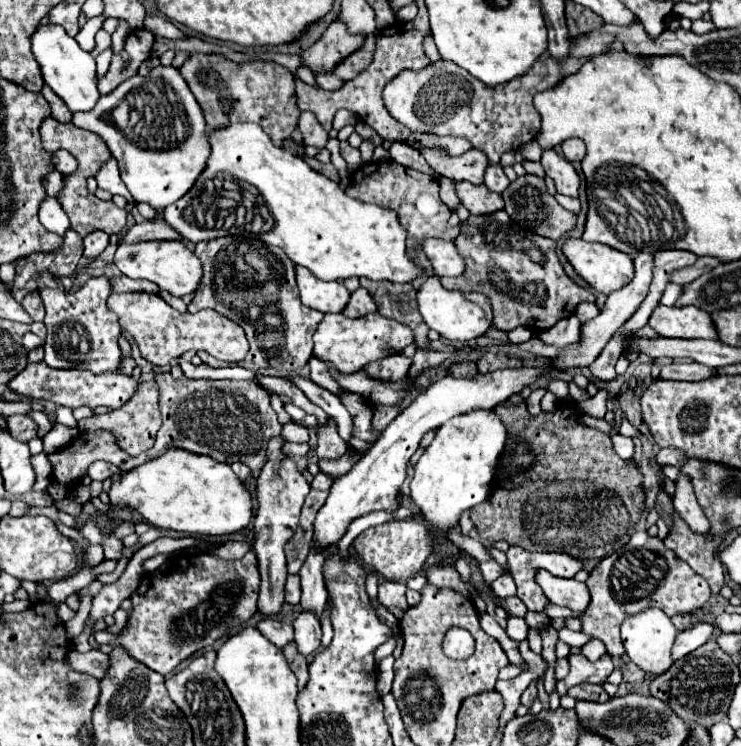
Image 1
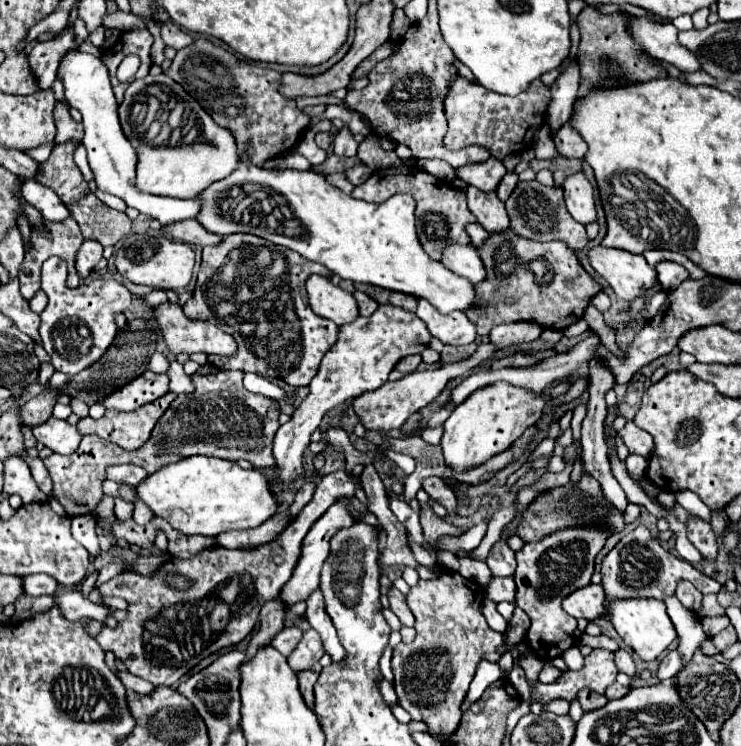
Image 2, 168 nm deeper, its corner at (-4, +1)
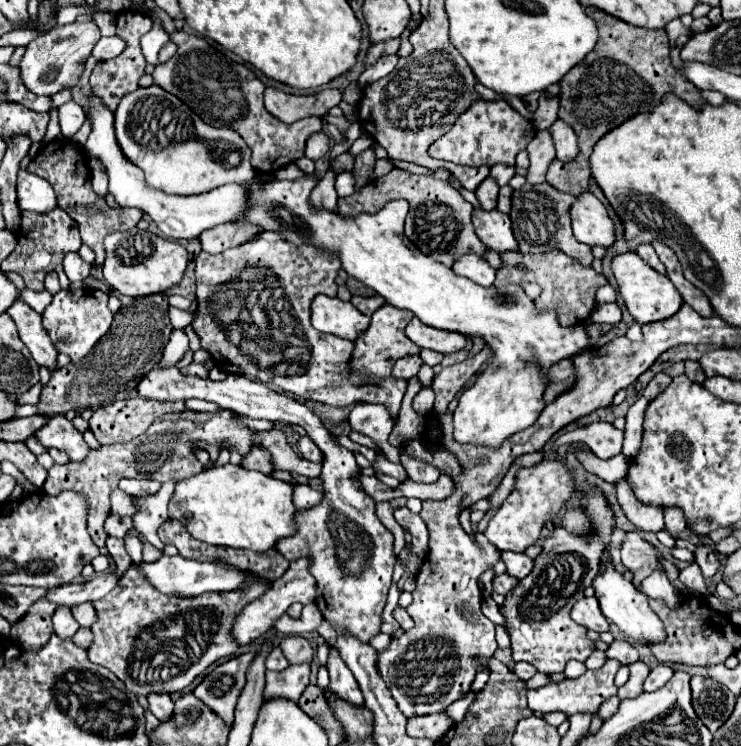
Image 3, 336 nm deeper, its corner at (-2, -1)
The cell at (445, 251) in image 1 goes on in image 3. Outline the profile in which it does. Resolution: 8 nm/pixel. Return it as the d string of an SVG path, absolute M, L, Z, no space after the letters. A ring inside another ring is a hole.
M460 256L452 270L458 274L458 276L466 276L470 278L472 282L480 284L480 286L492 286L494 284L494 278L496 278L496 270L480 256Z

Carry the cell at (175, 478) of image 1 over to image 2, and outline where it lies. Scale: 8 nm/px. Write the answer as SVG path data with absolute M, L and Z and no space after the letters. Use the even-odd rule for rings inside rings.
M190 456L158 468L136 486L136 494L156 516L164 518L178 532L202 536L256 528L274 516L278 504L270 494L268 478L260 470L244 470L236 462L208 456Z

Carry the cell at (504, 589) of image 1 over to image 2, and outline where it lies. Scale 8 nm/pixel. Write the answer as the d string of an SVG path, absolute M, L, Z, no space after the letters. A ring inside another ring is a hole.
M508 576L508 578L492 578L488 588L486 588L486 596L494 602L514 602L516 600L516 584L514 584L514 578Z

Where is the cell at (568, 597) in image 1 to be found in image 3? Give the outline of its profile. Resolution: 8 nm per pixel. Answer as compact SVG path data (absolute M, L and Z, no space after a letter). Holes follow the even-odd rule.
M582 598L580 602L574 604L572 608L572 620L578 622L580 626L594 630L594 632L608 632L610 624L600 612L600 606L596 604L596 598Z

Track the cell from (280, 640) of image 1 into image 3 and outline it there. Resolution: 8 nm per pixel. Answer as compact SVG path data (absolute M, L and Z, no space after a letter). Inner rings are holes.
M286 636L282 640L280 648L282 648L282 652L290 664L304 664L304 662L310 664L314 660L312 644L302 636Z

